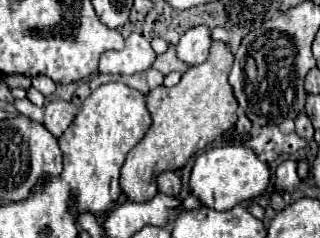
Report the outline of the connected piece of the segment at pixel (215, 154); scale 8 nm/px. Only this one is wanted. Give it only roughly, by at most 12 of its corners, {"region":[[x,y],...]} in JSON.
{"region":[[244,146],[196,158],[192,194],[230,210],[262,194],[270,166]]}

